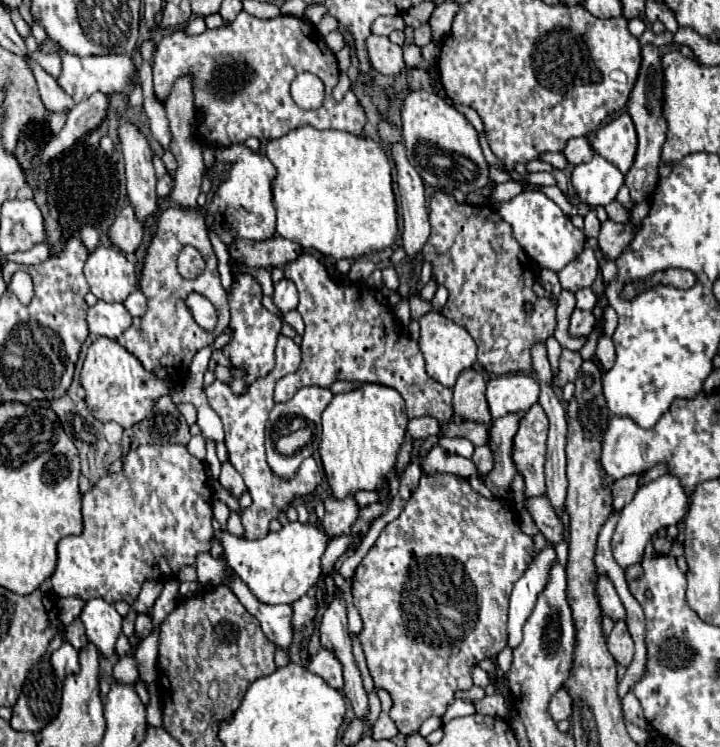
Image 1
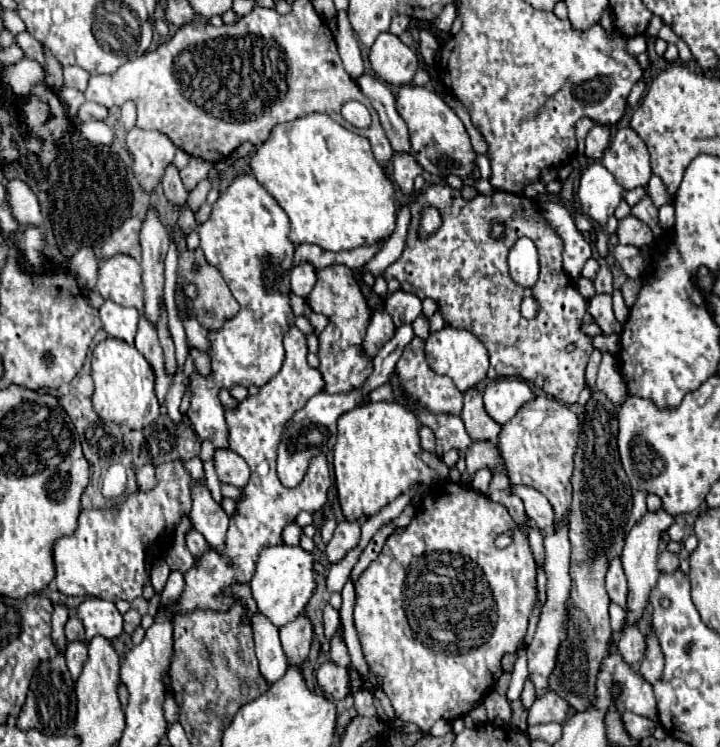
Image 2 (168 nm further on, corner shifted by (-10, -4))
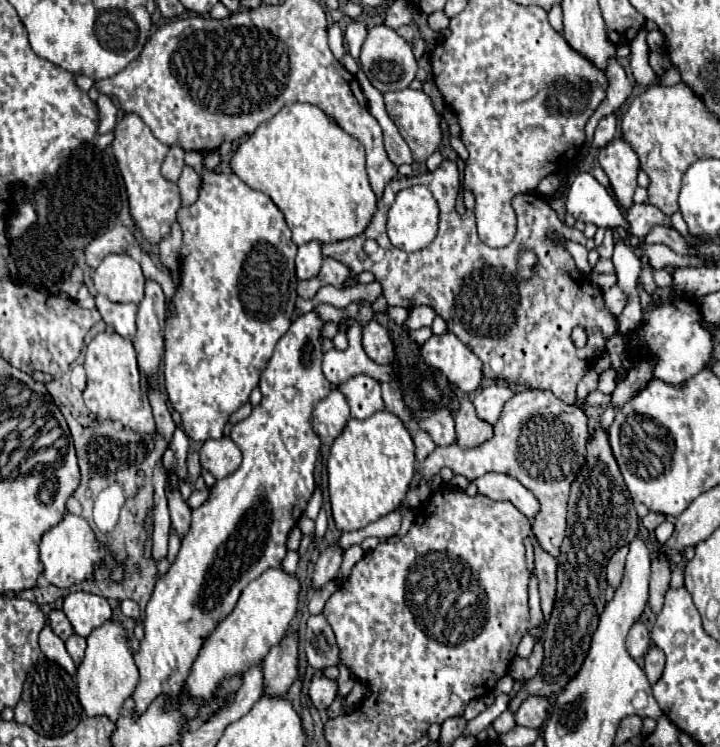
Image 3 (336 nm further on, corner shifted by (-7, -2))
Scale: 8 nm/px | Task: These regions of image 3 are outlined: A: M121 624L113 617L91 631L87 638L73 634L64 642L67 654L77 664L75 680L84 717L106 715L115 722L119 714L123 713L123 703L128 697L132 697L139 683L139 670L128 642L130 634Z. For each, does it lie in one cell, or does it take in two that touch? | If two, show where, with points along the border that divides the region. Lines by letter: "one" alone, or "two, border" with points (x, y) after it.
A: two, border (86, 638), (84, 653), (77, 665)

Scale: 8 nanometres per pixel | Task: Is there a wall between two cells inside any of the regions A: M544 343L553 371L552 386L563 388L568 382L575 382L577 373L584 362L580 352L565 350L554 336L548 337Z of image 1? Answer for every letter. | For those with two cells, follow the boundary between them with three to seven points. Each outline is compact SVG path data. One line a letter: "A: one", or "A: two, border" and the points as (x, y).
A: two, border (564, 349), (558, 358), (557, 371), (552, 372)

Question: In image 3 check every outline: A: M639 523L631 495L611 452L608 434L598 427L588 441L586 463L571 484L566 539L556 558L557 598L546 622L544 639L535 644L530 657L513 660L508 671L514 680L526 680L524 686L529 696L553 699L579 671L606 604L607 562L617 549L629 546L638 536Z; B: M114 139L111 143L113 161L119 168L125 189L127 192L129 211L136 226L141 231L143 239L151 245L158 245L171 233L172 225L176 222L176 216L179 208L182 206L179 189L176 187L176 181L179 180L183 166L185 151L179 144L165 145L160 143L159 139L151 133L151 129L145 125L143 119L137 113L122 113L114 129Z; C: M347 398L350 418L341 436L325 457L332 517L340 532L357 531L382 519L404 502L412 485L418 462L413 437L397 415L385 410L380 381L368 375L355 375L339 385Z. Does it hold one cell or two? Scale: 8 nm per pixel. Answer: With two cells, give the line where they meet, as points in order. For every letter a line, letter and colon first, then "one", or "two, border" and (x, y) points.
A: two, border (541, 643), (543, 648), (542, 661), (535, 674), (526, 680)
B: two, border (169, 146), (159, 170), (166, 178), (175, 182)
C: two, border (384, 410), (376, 410), (366, 418), (350, 418)

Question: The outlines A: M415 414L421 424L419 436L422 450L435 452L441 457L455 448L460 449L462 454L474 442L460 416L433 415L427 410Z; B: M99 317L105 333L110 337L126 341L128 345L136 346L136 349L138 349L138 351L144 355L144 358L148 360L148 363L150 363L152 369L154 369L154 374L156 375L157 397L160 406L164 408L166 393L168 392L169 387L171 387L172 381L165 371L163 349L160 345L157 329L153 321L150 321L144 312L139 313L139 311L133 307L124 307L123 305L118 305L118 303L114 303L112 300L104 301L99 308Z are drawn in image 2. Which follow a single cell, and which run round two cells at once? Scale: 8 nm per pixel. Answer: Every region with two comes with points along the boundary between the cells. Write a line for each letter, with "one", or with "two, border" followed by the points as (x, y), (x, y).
A: two, border (421, 426), (425, 425), (433, 432), (435, 436), (435, 451)
B: two, border (140, 313), (134, 337), (135, 345)

